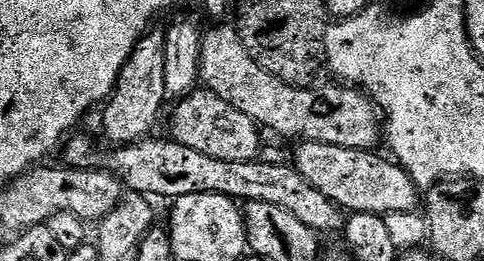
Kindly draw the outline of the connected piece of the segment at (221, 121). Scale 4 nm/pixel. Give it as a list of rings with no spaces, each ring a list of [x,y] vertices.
[[[195,89],[177,100],[174,111],[174,132],[172,138],[188,149],[200,149],[216,161],[252,161],[259,158],[260,128],[252,117],[240,113],[228,101],[216,97],[216,93],[205,89]]]

